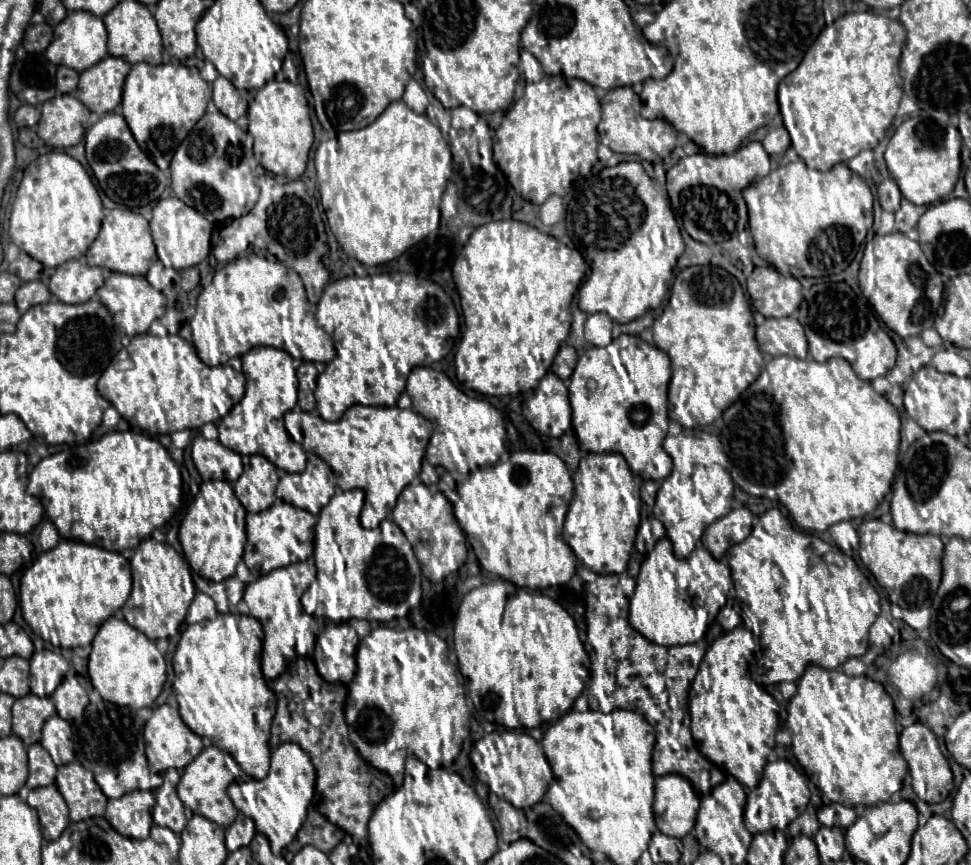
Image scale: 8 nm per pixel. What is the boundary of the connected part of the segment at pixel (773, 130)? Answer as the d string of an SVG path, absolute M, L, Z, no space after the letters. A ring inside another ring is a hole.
M776 116L770 124L768 124L768 134L762 140L762 146L766 148L766 152L772 154L782 154L790 150L790 136L788 130L782 124L782 116Z

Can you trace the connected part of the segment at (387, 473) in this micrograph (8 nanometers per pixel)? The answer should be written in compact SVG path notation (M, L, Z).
M354 404L336 422L326 422L314 412L291 410L284 416L284 424L291 438L304 444L305 451L318 454L348 484L348 488L364 490L366 502L360 514L364 528L378 528L394 508L404 486L418 476L432 434L432 424L424 420L424 416L398 406Z

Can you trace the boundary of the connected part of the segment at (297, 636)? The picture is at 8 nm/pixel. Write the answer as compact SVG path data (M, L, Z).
M313 557L304 562L296 562L278 570L272 570L266 576L260 576L246 586L244 602L250 608L250 614L260 620L264 628L264 650L262 650L262 672L266 680L273 680L284 672L286 664L298 656L312 656L315 641L321 629L313 616L302 609L301 596L316 580L316 566Z

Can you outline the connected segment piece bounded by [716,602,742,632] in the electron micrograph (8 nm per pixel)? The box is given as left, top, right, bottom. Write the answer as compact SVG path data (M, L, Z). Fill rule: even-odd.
M731 602L728 603L726 608L722 608L722 610L718 612L716 621L720 622L720 626L723 630L726 630L726 632L732 630L732 628L736 628L736 626L742 622L740 615L734 610Z

